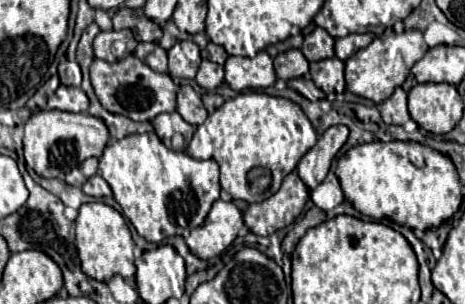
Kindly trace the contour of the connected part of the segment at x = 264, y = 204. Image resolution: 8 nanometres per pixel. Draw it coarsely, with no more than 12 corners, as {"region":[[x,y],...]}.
{"region":[[290,172],[274,196],[248,206],[244,222],[272,236],[300,216],[308,188]]}

